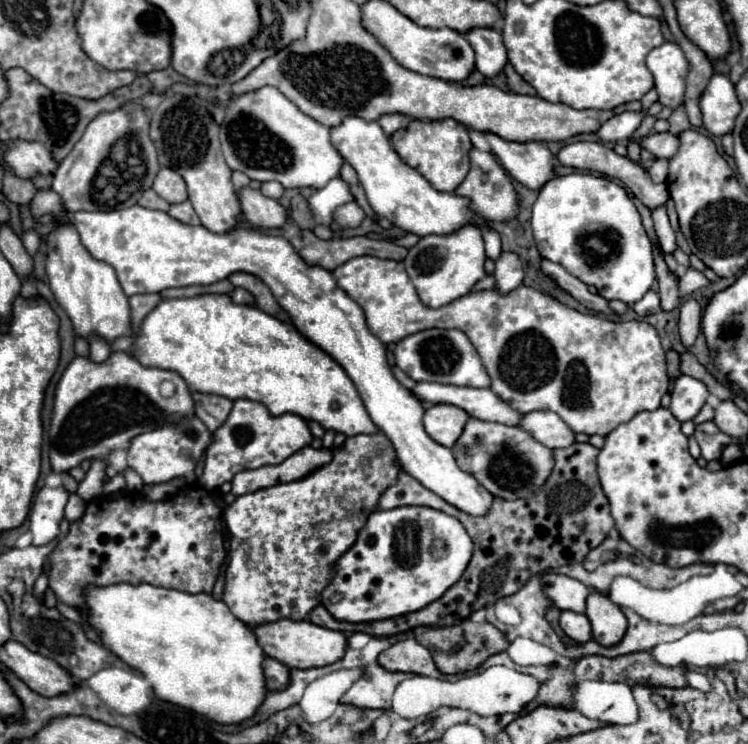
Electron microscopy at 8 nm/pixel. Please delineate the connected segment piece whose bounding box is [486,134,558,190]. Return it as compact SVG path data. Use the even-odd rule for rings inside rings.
M486 134L492 152L498 156L506 172L530 190L540 190L546 182L556 178L556 156L542 142L508 142L496 134Z

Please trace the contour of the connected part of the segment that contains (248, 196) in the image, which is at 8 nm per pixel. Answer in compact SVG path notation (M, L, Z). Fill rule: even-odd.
M244 186L238 190L238 200L244 212L244 218L258 228L282 228L286 224L286 208L276 200L262 196L260 190Z

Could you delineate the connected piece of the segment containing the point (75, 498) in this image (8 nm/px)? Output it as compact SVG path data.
M70 494L68 504L66 504L66 518L68 518L70 522L78 520L78 518L84 514L84 508L86 508L86 502L84 502L78 494Z

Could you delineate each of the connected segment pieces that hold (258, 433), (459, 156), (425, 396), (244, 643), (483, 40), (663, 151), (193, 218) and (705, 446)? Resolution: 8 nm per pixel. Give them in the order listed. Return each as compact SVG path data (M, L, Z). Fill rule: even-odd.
M244 398L236 400L224 424L212 434L212 444L206 450L206 464L200 484L212 492L220 488L224 482L232 482L232 478L238 472L284 462L294 452L310 446L310 442L312 442L312 432L304 418L296 414L270 416L266 406L260 402L244 400Z
M452 118L438 120L438 122L410 120L398 132L394 132L392 146L408 166L418 170L436 190L442 192L454 192L462 184L470 168L468 152L472 144L468 138L468 128Z
M418 382L412 390L420 400L432 404L454 404L466 410L470 416L486 422L500 422L506 426L518 426L522 422L522 412L510 408L498 394L490 388L460 388L436 382Z
M112 584L112 586L88 586L86 590L86 606L88 606L88 624L94 626L100 632L100 638L104 642L104 646L110 646L110 650L122 658L130 668L140 670L144 674L144 678L150 682L150 686L154 688L154 694L160 700L172 702L176 706L194 710L218 724L240 724L246 722L248 718L252 718L258 710L258 704L262 704L262 696L266 696L266 680L262 680L262 660L266 660L256 634L242 624L238 618L234 618L228 610L228 606L222 600L214 600L210 594L186 594L186 592L178 592L178 590L168 590L168 588L160 588L160 586L152 586L152 584Z
M476 28L466 34L466 40L476 52L476 68L486 78L496 78L508 64L508 52L502 34L490 28Z
M664 132L664 134L650 134L646 138L640 140L640 144L650 150L656 158L662 158L662 160L670 160L676 152L678 152L678 144L680 144L680 138L670 134L670 132Z
M188 200L182 202L182 204L172 204L170 210L168 210L168 214L170 214L172 218L184 222L184 224L200 226L200 220L198 220L198 216L196 216L196 212L194 212L194 208L192 208L192 204L190 204Z
M702 422L696 426L694 438L698 440L698 446L702 450L704 460L718 460L722 456L722 450L732 444L732 438L718 430L714 422Z

